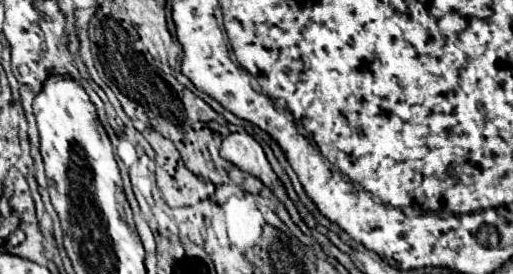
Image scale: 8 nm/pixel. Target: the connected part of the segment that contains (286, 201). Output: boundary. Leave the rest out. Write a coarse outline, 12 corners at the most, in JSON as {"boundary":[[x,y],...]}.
{"boundary":[[231,133],[219,155],[261,179],[305,227],[261,145],[251,135]]}

